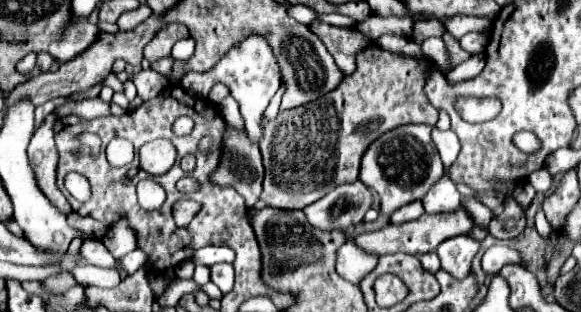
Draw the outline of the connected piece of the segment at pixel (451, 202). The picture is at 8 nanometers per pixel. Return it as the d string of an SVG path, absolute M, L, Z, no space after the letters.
M444 175L430 191L428 195L422 199L426 213L454 213L462 207L460 203L460 193L456 189L456 185L452 185L452 181L448 181L448 177Z

